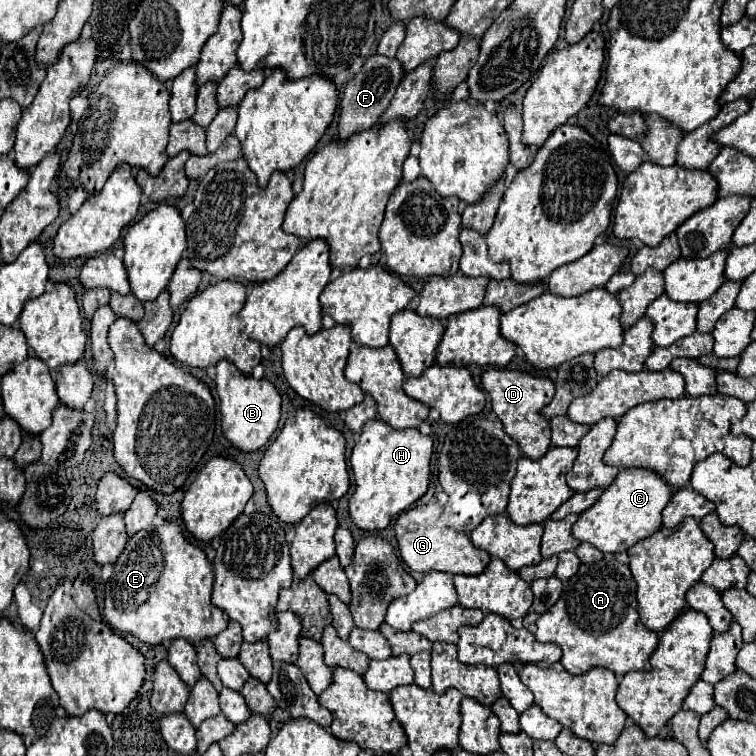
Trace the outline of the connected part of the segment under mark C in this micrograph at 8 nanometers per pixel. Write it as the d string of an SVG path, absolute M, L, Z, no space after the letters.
M620 470L616 480L602 492L598 502L578 516L576 524L572 526L572 534L580 542L588 542L604 554L626 552L636 542L652 536L662 528L662 510L668 504L670 496L672 492L668 484L662 484L662 480L658 480L658 474L654 474L652 470Z

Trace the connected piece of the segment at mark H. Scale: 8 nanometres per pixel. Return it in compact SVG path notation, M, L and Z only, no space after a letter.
M370 420L360 432L360 438L350 454L350 466L356 480L356 490L350 498L350 518L360 530L384 530L390 520L408 510L416 500L420 500L428 490L428 478L430 478L430 458L432 458L432 438L422 436L416 428L408 430L394 430L382 420Z

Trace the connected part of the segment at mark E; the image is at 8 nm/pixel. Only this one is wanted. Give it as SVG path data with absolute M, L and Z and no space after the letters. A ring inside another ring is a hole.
M164 522L160 528L142 530L136 536L128 538L122 556L114 564L114 574L106 584L104 616L108 624L120 634L132 634L146 644L162 644L174 638L184 638L196 646L202 640L212 640L218 636L222 630L226 630L228 624L228 620L224 620L224 612L220 608L214 608L210 602L212 584L214 570L206 560L206 554L182 536L182 530L176 522Z

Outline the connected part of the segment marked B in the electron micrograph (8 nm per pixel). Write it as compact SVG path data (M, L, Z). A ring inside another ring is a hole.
M222 360L216 366L216 394L220 398L222 432L238 450L256 452L260 450L276 432L280 420L280 394L268 380L254 380L244 376L234 368L234 364Z

